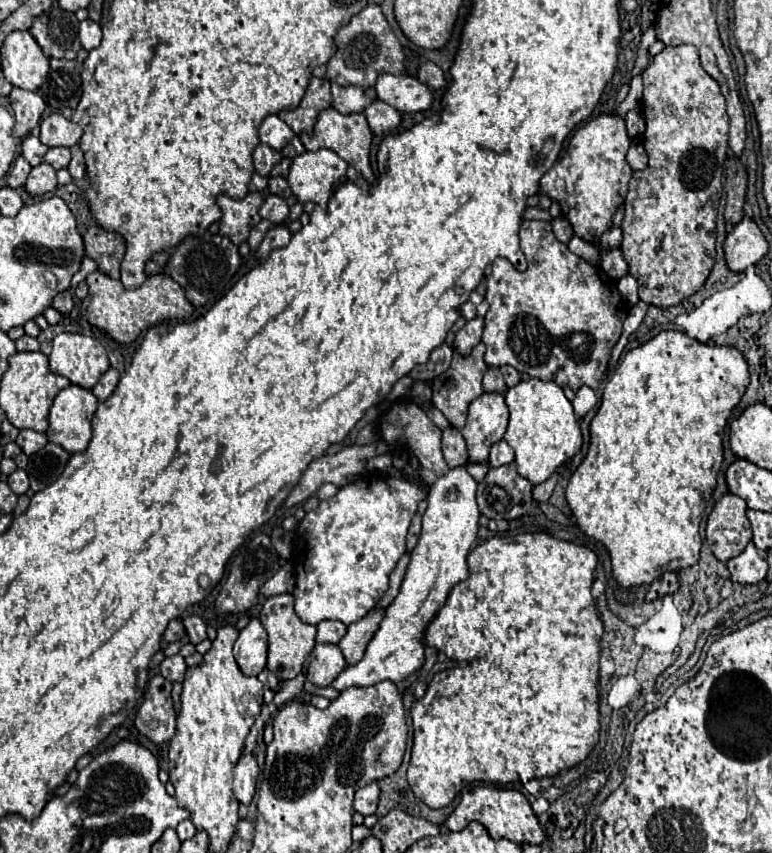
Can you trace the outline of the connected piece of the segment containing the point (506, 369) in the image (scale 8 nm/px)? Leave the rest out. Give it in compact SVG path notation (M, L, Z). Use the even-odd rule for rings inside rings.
M503 366L503 368L501 368L501 372L503 372L505 384L507 384L509 388L513 388L513 386L517 386L517 384L521 382L521 374L519 374L513 366Z

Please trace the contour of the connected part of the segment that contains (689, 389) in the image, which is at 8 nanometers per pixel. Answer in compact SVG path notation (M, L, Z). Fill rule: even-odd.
M665 330L665 332L657 334L655 338L651 338L647 344L643 344L643 346L639 346L635 350L629 350L625 354L625 358L621 360L619 368L615 370L615 374L611 376L611 380L605 384L601 406L599 406L595 418L591 420L591 444L589 444L589 452L585 456L585 460L581 462L581 466L571 476L569 486L565 490L565 496L567 496L567 504L569 504L571 512L577 518L577 526L587 536L599 540L607 548L607 552L611 556L613 578L623 588L649 586L665 570L677 572L677 570L683 570L683 568L689 568L689 566L697 564L699 550L701 550L699 524L701 524L701 518L703 518L703 512L705 512L705 502L707 502L707 498L715 490L717 470L721 468L721 462L723 462L723 430L725 430L727 418L731 416L733 408L739 404L747 384L749 384L747 362L743 360L743 356L735 348L703 344L703 342L697 342L697 340L689 338L687 334L683 334L679 330Z

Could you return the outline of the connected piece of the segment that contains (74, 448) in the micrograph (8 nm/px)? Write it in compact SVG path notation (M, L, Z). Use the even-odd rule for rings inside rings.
M71 384L63 388L49 412L49 442L63 446L69 454L85 452L91 440L91 420L99 400L87 388Z

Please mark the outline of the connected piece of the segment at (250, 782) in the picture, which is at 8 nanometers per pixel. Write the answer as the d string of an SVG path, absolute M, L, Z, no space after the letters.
M251 754L243 756L233 770L233 794L245 806L255 796L257 776L259 776L259 766L257 766L257 760Z

